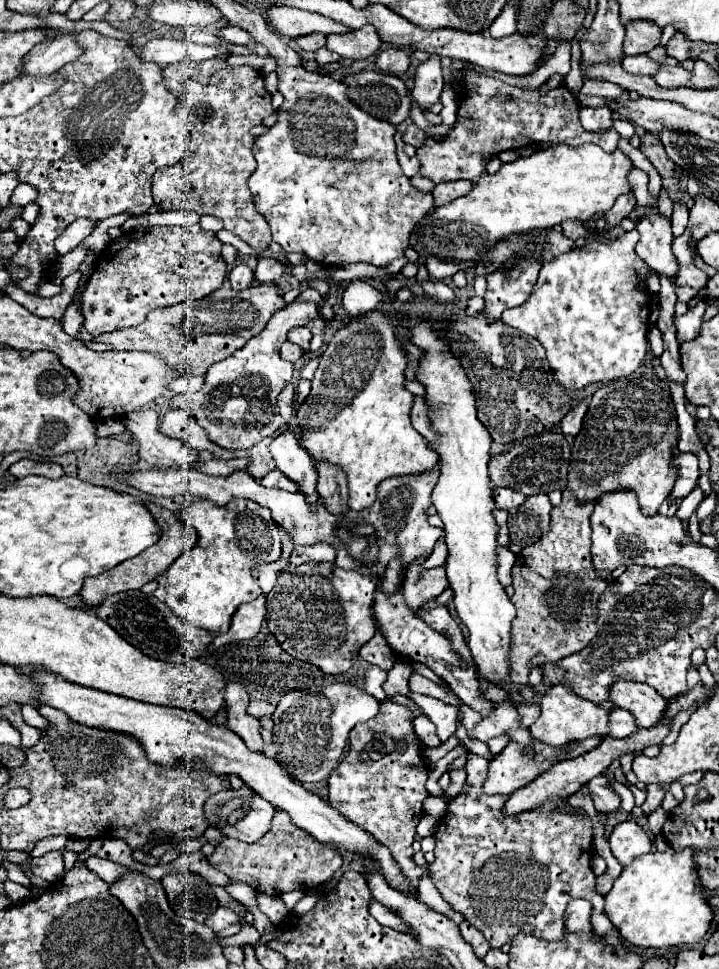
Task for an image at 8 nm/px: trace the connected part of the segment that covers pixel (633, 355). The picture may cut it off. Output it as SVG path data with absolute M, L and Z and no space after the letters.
M633 229L618 236L612 244L590 242L584 248L560 254L556 260L542 266L530 298L522 306L506 310L502 316L504 324L536 338L544 346L558 382L568 390L582 390L590 384L628 378L648 352L650 292L644 282L652 272L648 272L648 266L636 256L635 246L639 239L638 231Z

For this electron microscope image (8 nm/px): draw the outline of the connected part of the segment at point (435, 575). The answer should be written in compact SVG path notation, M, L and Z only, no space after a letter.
M418 560L408 568L404 578L404 586L402 586L404 604L412 610L412 614L418 614L420 606L440 596L446 588L448 588L448 580L444 566L422 570L422 560Z

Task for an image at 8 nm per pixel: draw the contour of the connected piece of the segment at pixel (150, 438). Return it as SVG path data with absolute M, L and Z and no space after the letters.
M142 408L124 418L126 430L138 440L140 458L156 468L184 468L192 470L198 460L198 450L184 446L176 438L158 432L158 414L152 408Z

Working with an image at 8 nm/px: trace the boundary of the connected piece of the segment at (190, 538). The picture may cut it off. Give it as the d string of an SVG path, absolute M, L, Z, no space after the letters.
M148 504L154 520L160 524L162 528L162 538L158 540L158 544L154 544L152 548L148 548L146 552L138 554L136 558L130 558L122 564L118 564L116 568L96 576L96 578L88 578L84 580L84 586L80 590L80 602L86 606L86 608L96 608L100 606L100 602L104 598L108 598L110 594L118 594L118 592L126 592L126 590L140 590L146 582L154 580L160 572L164 572L182 552L186 552L188 548L192 548L196 542L198 542L198 532L188 526L182 518L174 516L170 510L164 510L160 506L154 506L154 504Z

